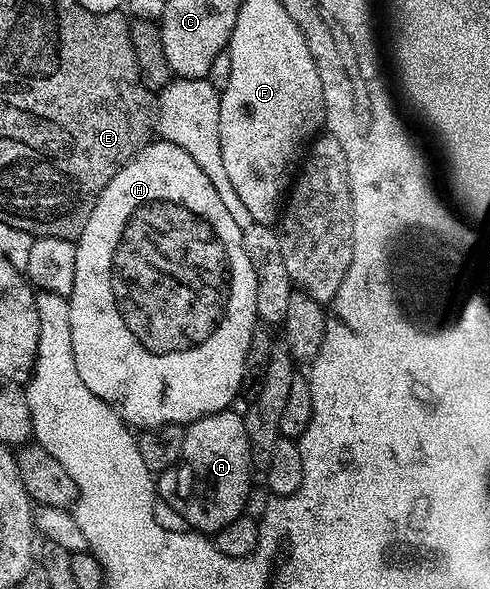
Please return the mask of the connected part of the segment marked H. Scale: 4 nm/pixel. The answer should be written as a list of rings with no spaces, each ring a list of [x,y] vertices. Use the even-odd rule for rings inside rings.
[[[152,139],[121,167],[121,171],[117,171],[117,175],[113,175],[113,179],[109,179],[85,223],[85,231],[81,231],[75,241],[77,271],[73,275],[73,291],[69,298],[69,335],[73,339],[77,375],[81,375],[85,387],[93,391],[97,399],[111,406],[127,426],[139,431],[162,425],[186,427],[205,415],[232,408],[236,404],[235,396],[240,396],[243,388],[245,359],[251,332],[257,324],[257,279],[253,263],[249,263],[249,255],[245,255],[243,229],[235,222],[230,207],[223,202],[209,174],[207,169],[197,167],[193,155],[175,143]]]

